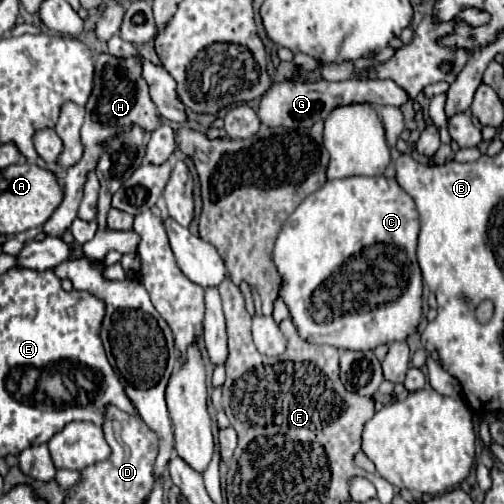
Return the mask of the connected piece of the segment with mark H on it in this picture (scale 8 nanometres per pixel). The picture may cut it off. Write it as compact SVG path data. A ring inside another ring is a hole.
M101 53L95 57L95 75L93 75L93 91L91 97L85 105L85 123L81 127L81 143L85 147L83 157L67 169L67 175L63 179L63 201L61 205L53 211L53 215L47 219L43 225L43 231L47 235L61 237L65 229L71 227L73 219L77 217L77 209L83 197L83 185L87 179L87 173L97 167L97 161L101 153L105 151L105 145L115 137L125 131L129 131L133 125L141 127L143 131L153 131L161 125L159 111L149 95L149 85L141 75L141 63L137 57L113 57L109 53Z

